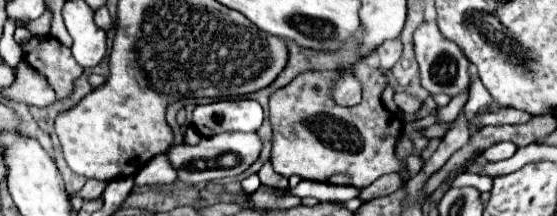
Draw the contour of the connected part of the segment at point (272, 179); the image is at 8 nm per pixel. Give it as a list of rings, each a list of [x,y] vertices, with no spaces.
[[[270,160],[262,164],[262,168],[260,168],[258,176],[260,176],[262,184],[266,184],[266,186],[272,186],[272,188],[278,188],[278,190],[284,190],[284,188],[288,188],[288,178],[280,176],[278,172],[274,172],[274,170],[272,170],[272,164],[270,164]]]

